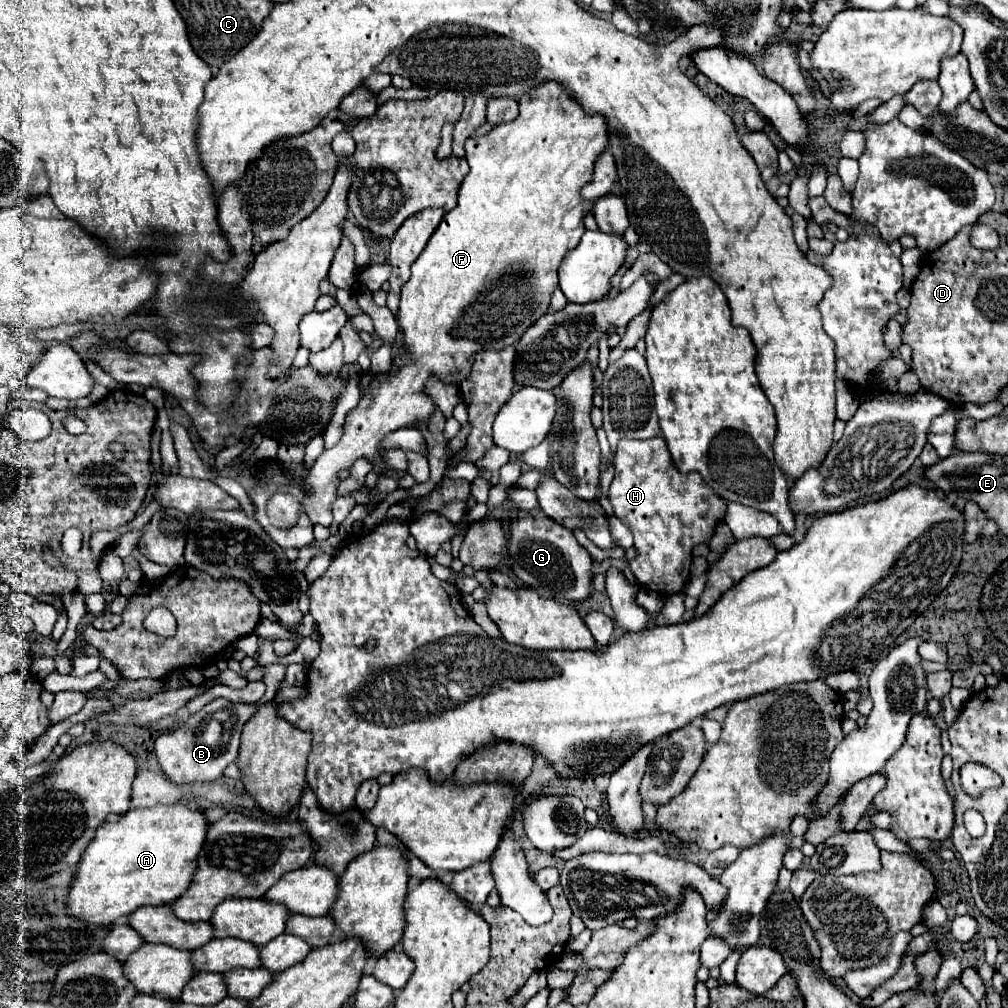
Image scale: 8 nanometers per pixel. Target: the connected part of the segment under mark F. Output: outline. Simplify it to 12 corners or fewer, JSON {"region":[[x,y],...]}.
{"region":[[561,83],[465,141],[471,169],[401,289],[399,369],[307,469],[431,417],[431,375],[547,313],[585,233],[605,117]]}

